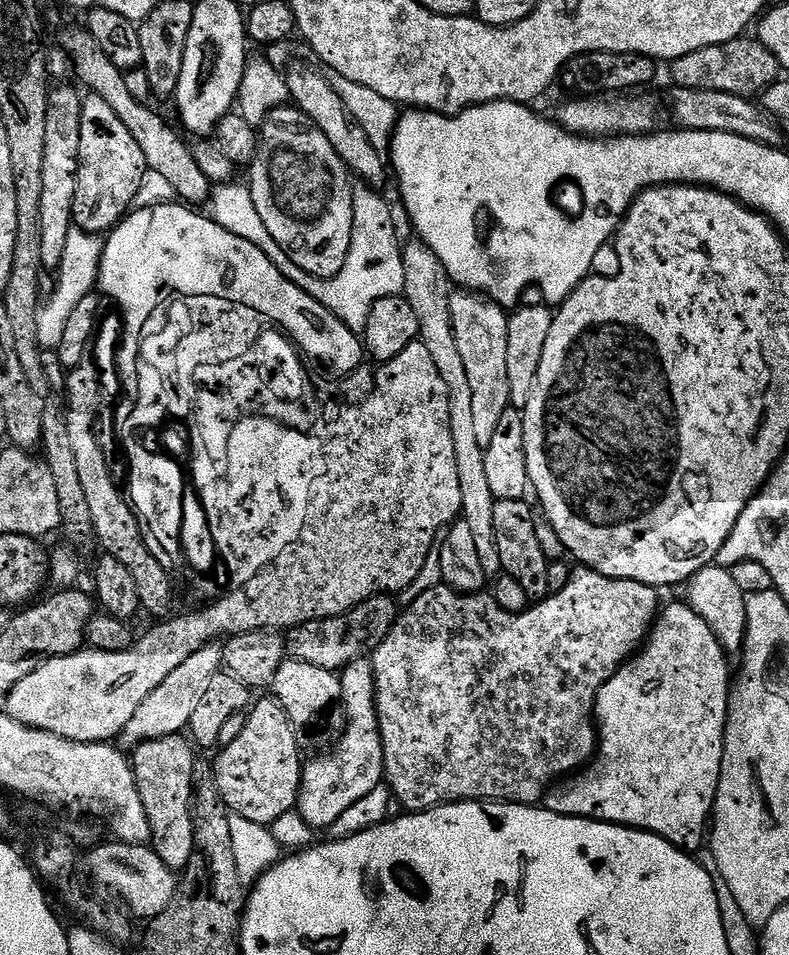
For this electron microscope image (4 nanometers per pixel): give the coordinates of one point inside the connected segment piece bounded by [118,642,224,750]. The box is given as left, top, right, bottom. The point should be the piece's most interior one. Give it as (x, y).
(167, 712)

